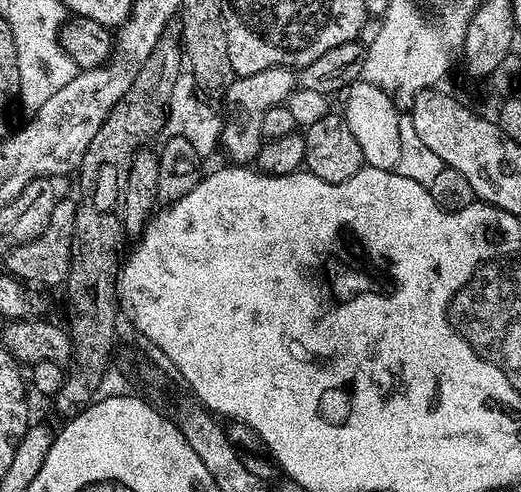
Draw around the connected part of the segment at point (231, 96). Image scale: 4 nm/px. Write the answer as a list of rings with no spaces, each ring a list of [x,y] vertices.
[[[272,66],[263,68],[263,72],[255,72],[251,76],[234,77],[233,83],[226,88],[223,95],[223,125],[219,146],[233,164],[249,164],[261,151],[263,137],[261,127],[263,116],[272,106],[282,105],[289,99],[289,93],[295,89],[294,71],[288,66]]]

